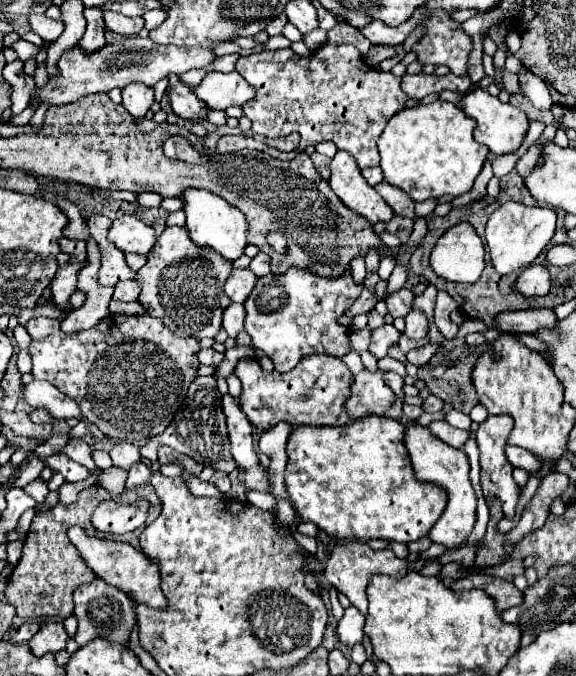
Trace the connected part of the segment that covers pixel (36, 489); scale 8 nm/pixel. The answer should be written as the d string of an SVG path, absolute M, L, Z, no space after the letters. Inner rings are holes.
M37 478L37 480L33 480L33 482L29 482L25 488L23 488L31 498L35 498L39 504L41 502L45 502L45 496L49 494L49 488L47 488L47 482L45 480L41 480L41 478Z

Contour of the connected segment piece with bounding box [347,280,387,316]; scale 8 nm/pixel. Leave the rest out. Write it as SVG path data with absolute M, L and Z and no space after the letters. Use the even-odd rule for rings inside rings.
M379 280L375 288L363 288L361 296L357 298L355 306L347 312L347 316L367 314L375 306L375 302L379 302L379 300L385 298L385 294L387 294L387 280Z

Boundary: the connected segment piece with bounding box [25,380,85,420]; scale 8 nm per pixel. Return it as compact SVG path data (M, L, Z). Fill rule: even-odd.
M33 380L31 384L25 386L25 402L33 410L47 408L57 420L65 420L65 418L85 420L77 408L77 404L69 396L65 396L53 384L43 382L43 380Z

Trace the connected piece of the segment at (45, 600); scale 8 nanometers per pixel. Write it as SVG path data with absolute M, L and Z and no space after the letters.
M91 486L83 492L79 492L77 502L73 504L63 504L59 502L55 508L51 508L49 512L39 512L35 514L31 528L27 532L25 538L25 546L23 546L23 556L19 560L19 564L13 570L11 582L7 584L5 596L7 602L15 606L17 616L19 618L43 618L43 616L71 616L73 614L73 590L83 584L83 582L91 582L93 580L93 570L87 566L87 562L81 558L81 554L77 552L77 548L69 542L67 538L67 530L75 524L83 526L87 532L91 532L91 536L97 538L109 538L107 534L99 532L93 528L91 524L91 514L95 512L95 508L105 502L105 500L117 500L123 504L133 504L137 500L149 500L149 510L147 510L147 522L153 522L159 512L161 512L161 504L153 492L153 488L145 486L139 488L135 492L129 494L121 494L117 498L113 498L109 492L105 492L101 486Z

